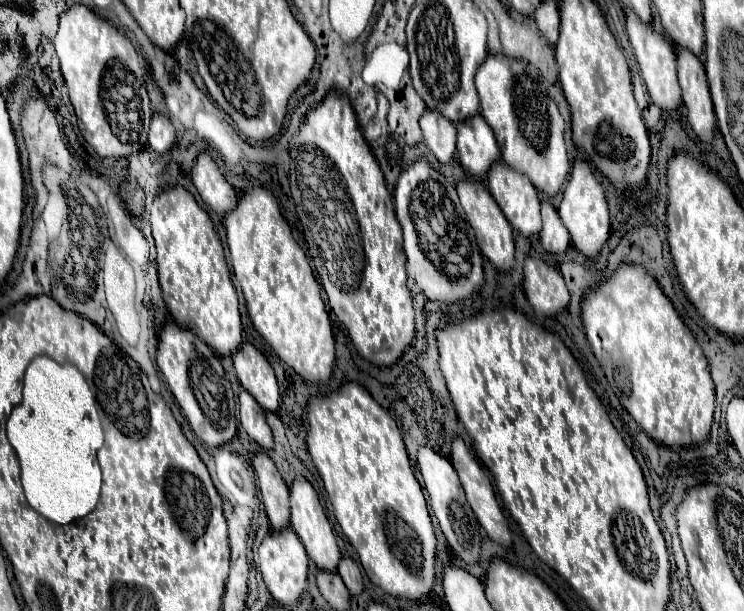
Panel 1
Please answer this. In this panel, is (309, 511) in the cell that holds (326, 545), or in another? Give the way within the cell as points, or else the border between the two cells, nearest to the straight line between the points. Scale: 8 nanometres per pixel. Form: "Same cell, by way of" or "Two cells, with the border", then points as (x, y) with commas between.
Same cell, by way of (318, 528)

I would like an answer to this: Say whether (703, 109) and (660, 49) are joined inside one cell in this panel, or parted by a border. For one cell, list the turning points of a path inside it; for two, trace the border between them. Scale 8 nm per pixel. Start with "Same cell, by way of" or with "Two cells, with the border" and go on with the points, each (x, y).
Two cells, with the border (677, 50), (676, 63), (678, 81), (682, 92), (682, 106)

